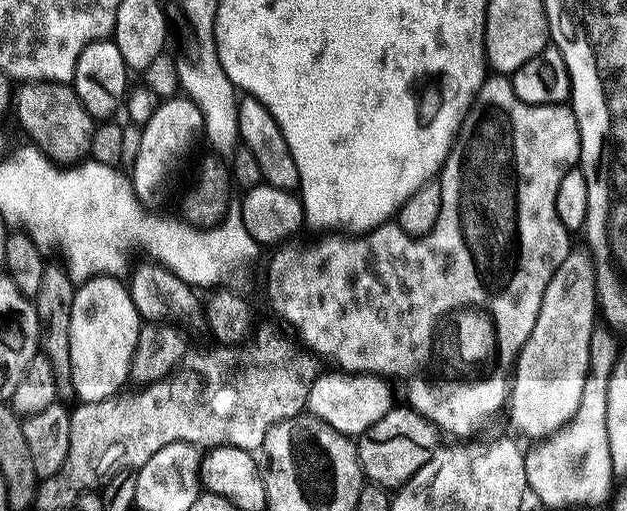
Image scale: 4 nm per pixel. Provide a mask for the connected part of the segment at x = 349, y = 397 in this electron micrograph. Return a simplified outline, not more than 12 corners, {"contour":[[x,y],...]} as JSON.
{"contour":[[378,374],[319,375],[309,415],[357,438],[390,412]]}

